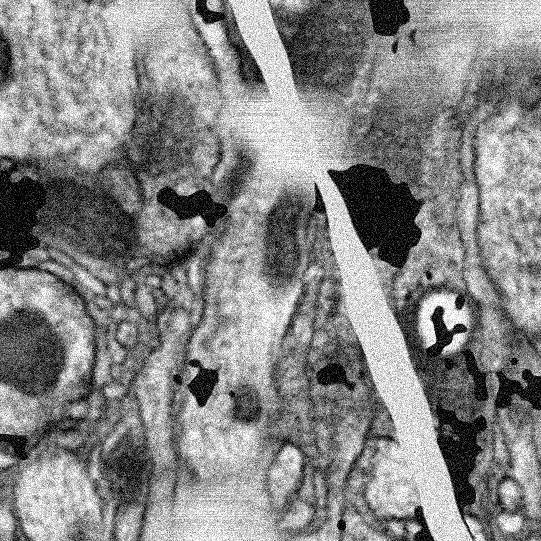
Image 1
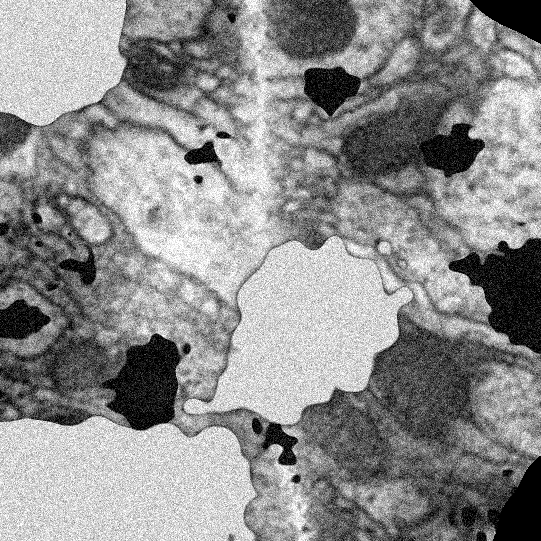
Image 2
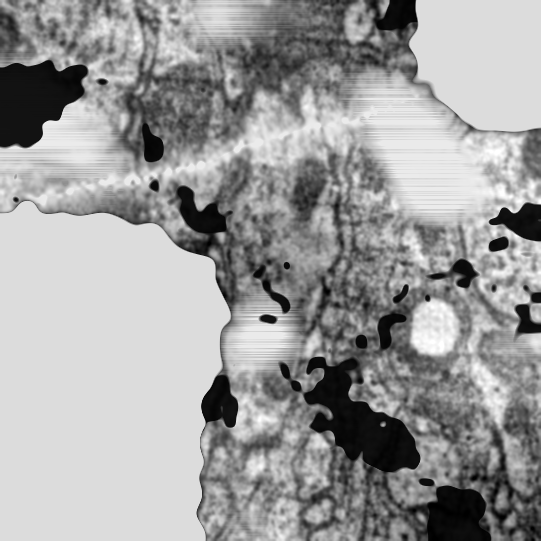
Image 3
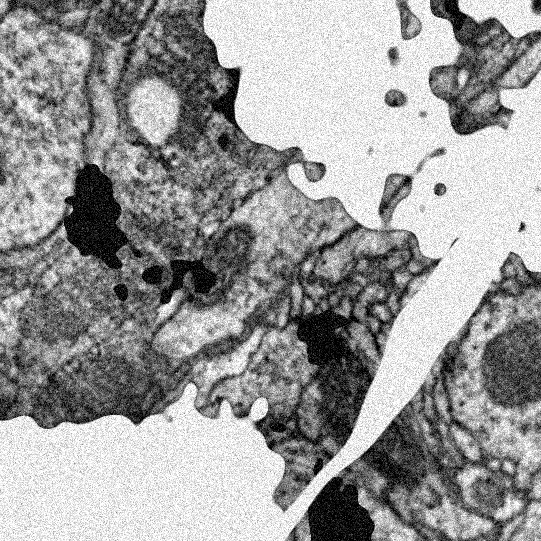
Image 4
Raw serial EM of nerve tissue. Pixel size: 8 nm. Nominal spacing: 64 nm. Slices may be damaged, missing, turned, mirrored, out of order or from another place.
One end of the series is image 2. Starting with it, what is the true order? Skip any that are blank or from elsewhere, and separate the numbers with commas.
2, 4, 1, 3

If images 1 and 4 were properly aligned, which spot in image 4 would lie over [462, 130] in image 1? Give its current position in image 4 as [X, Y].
[46, 263]

